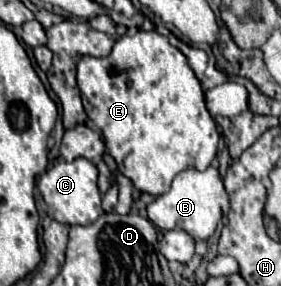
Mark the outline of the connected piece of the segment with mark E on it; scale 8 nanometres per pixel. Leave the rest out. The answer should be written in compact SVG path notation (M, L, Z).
M137 30L119 38L107 58L83 56L77 64L77 86L81 90L87 116L101 130L109 156L117 162L119 170L133 182L135 190L161 196L169 190L173 178L187 170L205 170L217 154L217 126L211 118L201 84L187 64L187 58L157 32Z

